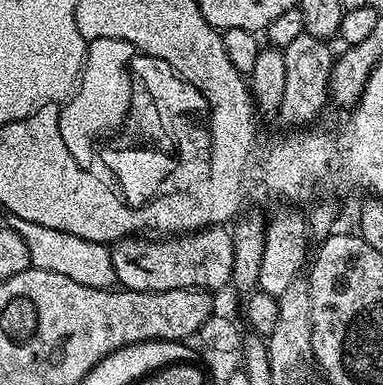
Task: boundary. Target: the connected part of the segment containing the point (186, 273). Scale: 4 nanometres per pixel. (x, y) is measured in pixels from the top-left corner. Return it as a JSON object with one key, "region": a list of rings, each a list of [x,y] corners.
{"region":[[[222,225],[209,226],[205,230],[168,237],[168,242],[154,242],[151,238],[143,237],[147,236],[121,238],[110,247],[115,280],[122,289],[137,292],[216,292],[230,283],[234,256],[234,240],[230,229]]]}

